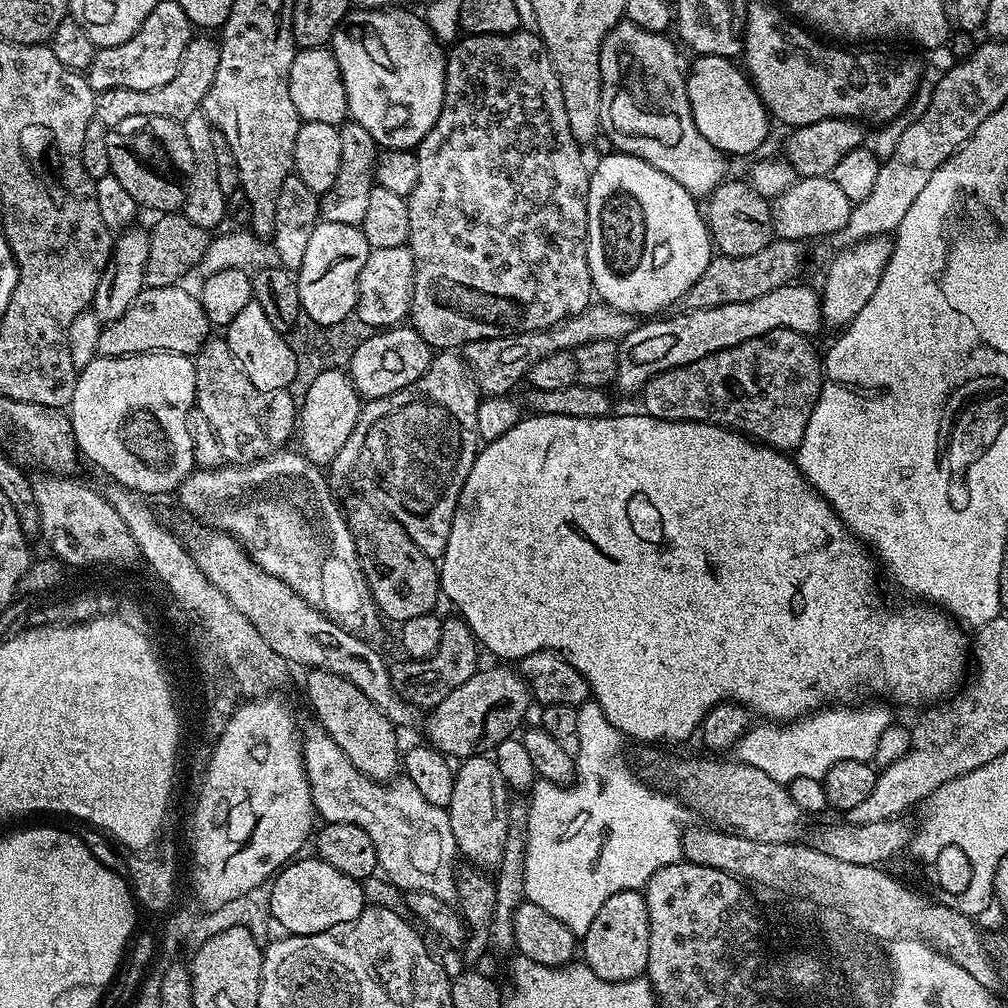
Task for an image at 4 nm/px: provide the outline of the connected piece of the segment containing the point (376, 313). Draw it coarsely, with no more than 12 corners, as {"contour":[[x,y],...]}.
{"contour":[[407,246],[369,251],[355,319],[374,330],[412,310]]}

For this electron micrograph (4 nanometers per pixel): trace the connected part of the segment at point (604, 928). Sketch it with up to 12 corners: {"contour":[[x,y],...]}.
{"contour":[[643,891],[610,894],[582,938],[606,982],[647,973]]}

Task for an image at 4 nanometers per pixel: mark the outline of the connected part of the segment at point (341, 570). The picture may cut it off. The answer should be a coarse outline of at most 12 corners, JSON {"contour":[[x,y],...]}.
{"contour":[[299,451],[178,489],[349,632],[378,621],[329,481]]}

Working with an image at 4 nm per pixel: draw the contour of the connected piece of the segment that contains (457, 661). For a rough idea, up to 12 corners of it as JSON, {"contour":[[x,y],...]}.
{"contour":[[445,619],[424,659],[391,665],[392,685],[431,710],[478,671],[476,635]]}

